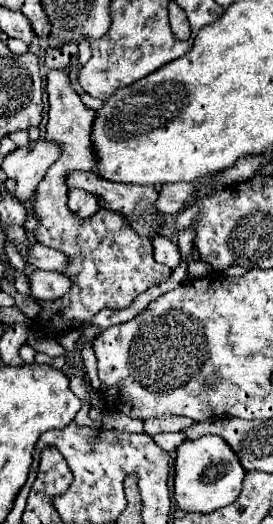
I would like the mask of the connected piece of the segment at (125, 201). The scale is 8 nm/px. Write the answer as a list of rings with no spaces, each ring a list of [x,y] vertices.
[[[72,172],[68,176],[68,186],[74,188],[82,188],[94,196],[98,196],[98,204],[110,212],[118,212],[120,216],[124,216],[124,220],[128,220],[128,224],[132,226],[132,230],[136,230],[136,234],[152,240],[160,228],[166,226],[166,218],[164,214],[156,212],[156,200],[158,200],[158,190],[152,186],[134,186],[134,184],[116,184],[116,182],[108,182],[100,176],[96,176],[94,172]]]

